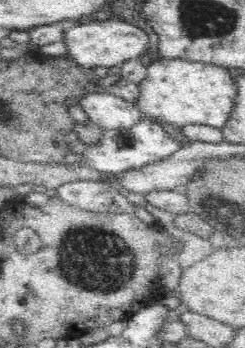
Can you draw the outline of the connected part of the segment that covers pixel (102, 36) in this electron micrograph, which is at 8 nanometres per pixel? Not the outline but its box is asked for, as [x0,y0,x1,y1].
[64,20,148,68]

